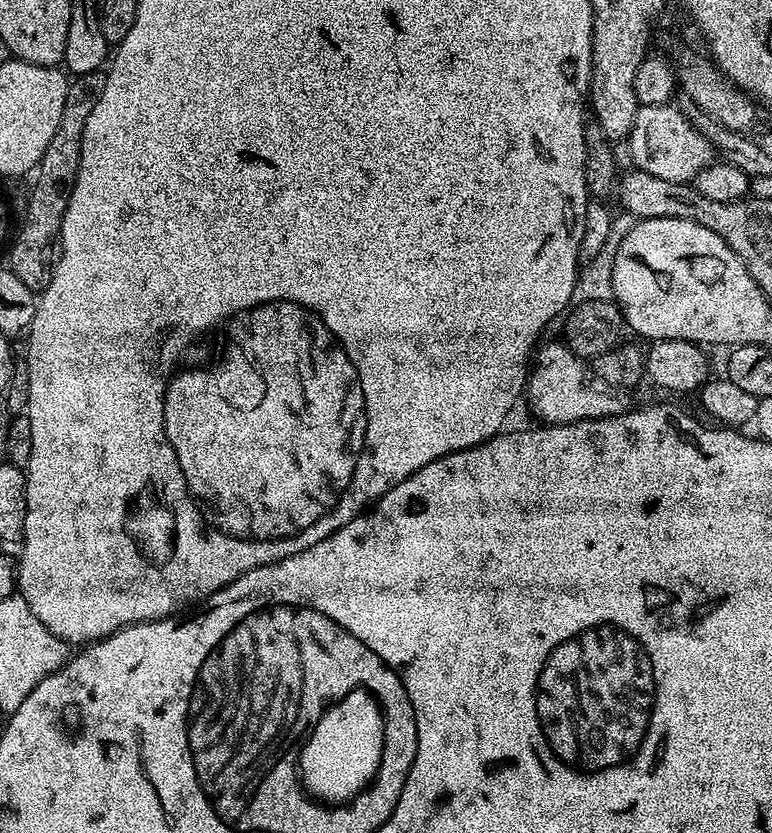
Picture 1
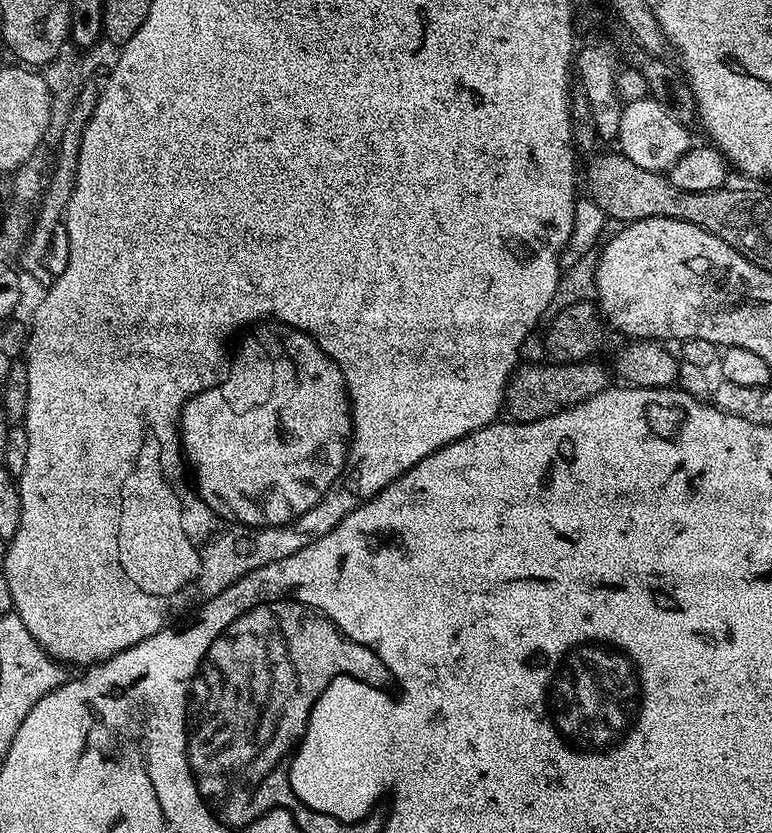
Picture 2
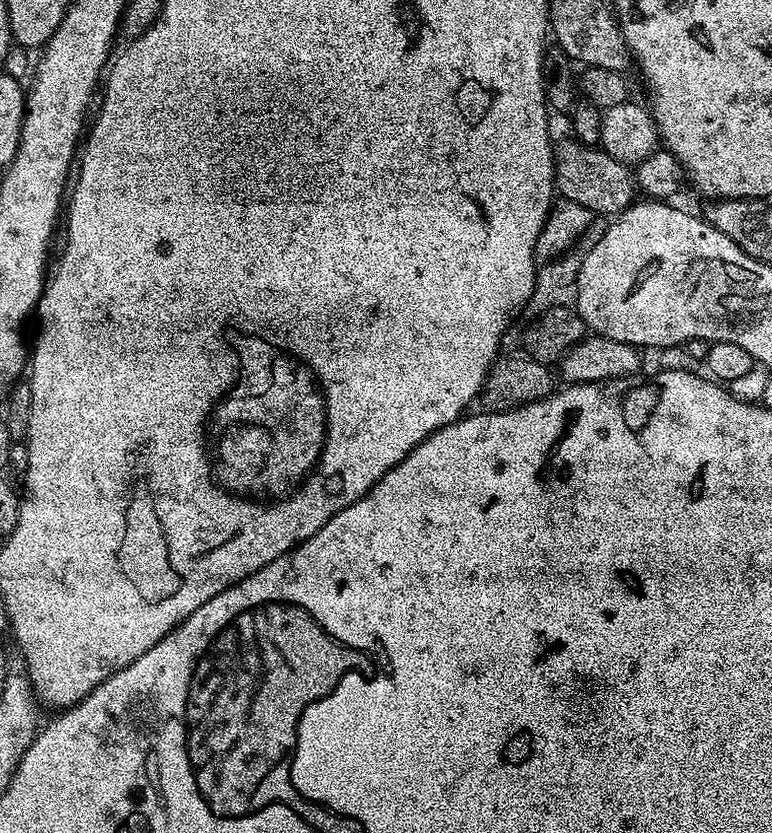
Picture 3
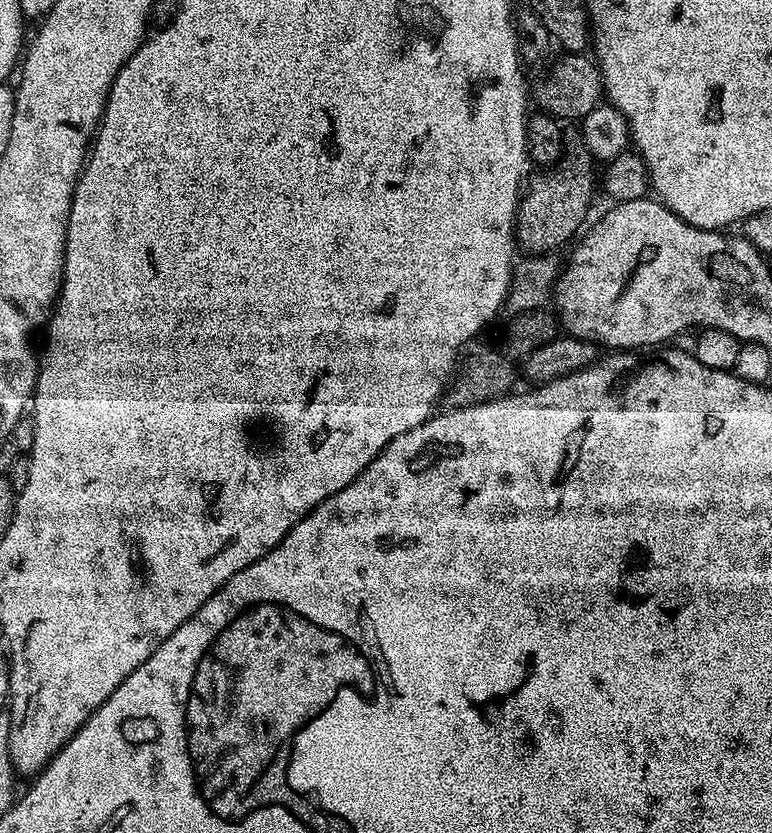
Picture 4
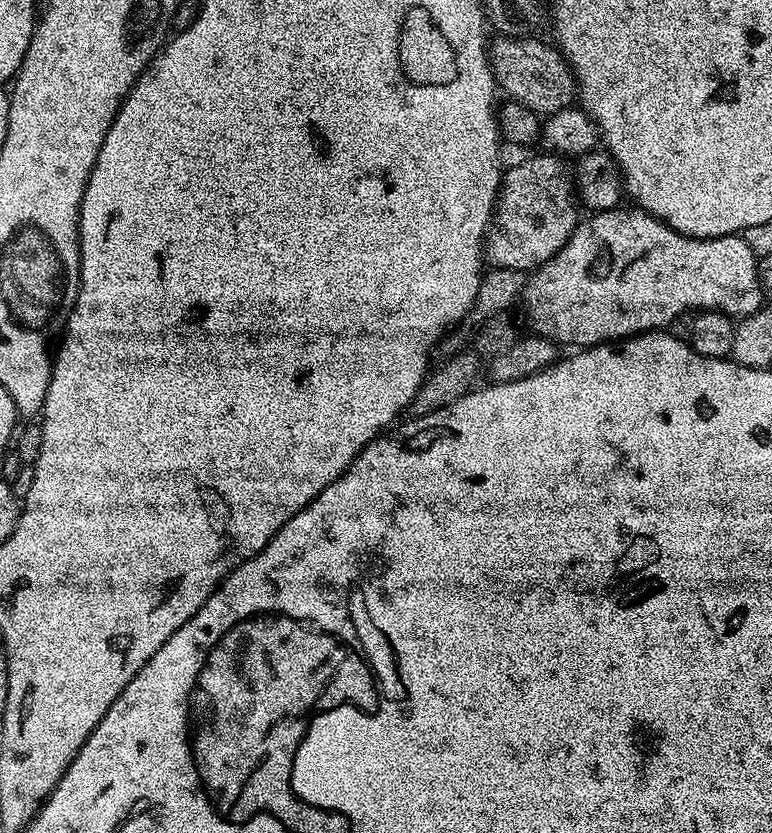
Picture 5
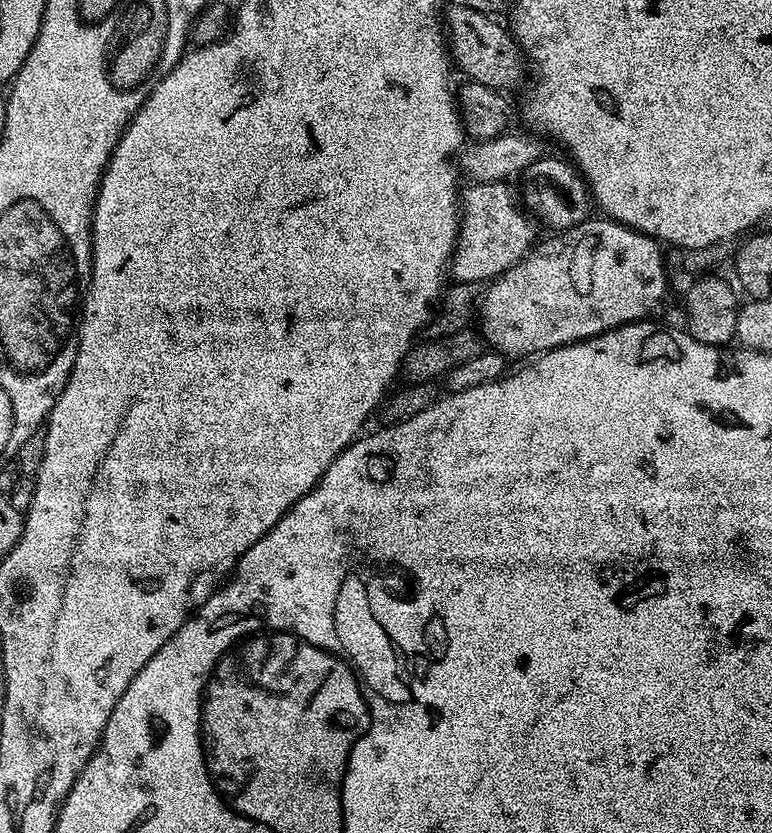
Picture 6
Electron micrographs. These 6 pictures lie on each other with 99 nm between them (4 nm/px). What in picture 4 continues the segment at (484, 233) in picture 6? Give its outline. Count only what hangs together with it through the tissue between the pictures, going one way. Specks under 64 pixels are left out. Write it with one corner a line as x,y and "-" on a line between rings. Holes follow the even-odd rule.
567,125
562,132
562,142
566,155
563,163
551,170
541,171
544,172
541,176
533,175
520,197
520,208
516,212
516,239
519,247
523,251
525,248
528,254
552,254
557,251
555,248
562,247
567,240
575,241
585,227
584,219
592,204
591,166
594,161
579,127

